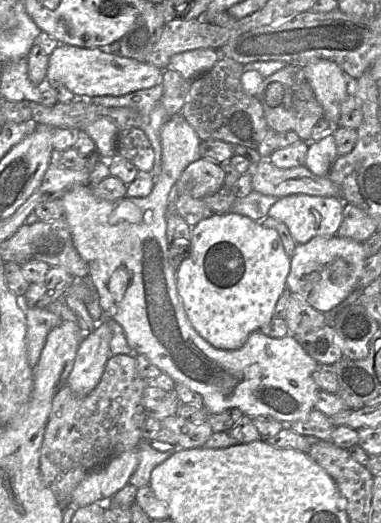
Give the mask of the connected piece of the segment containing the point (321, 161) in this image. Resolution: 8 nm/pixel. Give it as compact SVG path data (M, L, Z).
M335 127L324 131L324 136L308 146L305 166L317 176L327 176L331 166L338 157L334 138Z

